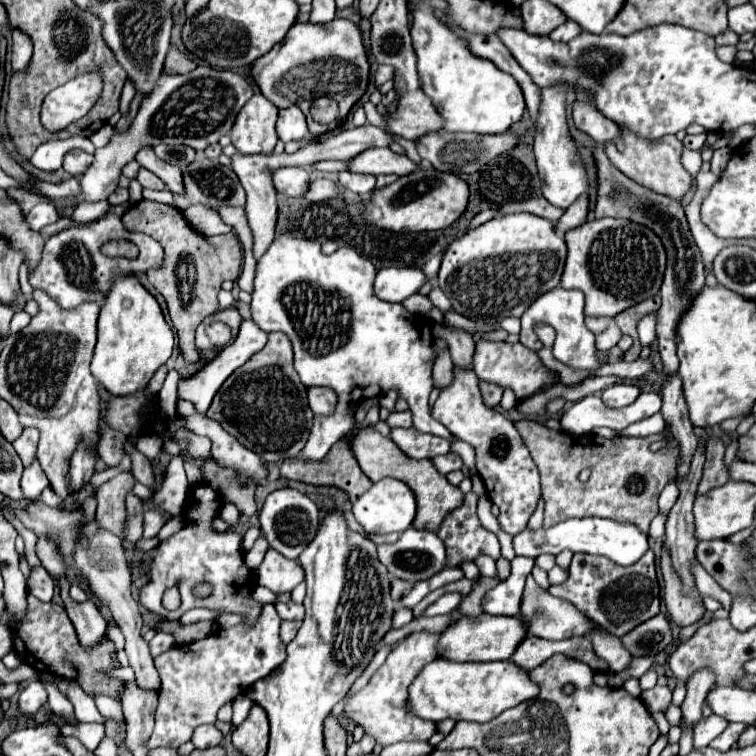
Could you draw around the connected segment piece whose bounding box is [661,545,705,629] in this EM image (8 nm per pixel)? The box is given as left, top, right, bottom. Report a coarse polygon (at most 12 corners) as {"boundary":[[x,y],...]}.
{"boundary":[[665,545],[661,573],[665,579],[665,605],[679,629],[705,615],[697,589],[683,595],[683,581],[671,563]]}

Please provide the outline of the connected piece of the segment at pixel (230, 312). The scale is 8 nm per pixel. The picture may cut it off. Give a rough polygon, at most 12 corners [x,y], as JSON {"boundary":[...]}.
{"boundary":[[221,309],[213,319],[231,327],[231,343],[235,341],[241,325],[237,309]]}

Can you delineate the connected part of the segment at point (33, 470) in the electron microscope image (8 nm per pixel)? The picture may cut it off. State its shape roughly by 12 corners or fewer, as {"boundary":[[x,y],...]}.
{"boundary":[[35,459],[23,471],[23,495],[35,501],[49,479]]}

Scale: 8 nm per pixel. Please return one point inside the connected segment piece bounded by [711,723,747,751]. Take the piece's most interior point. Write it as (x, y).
(731, 734)

